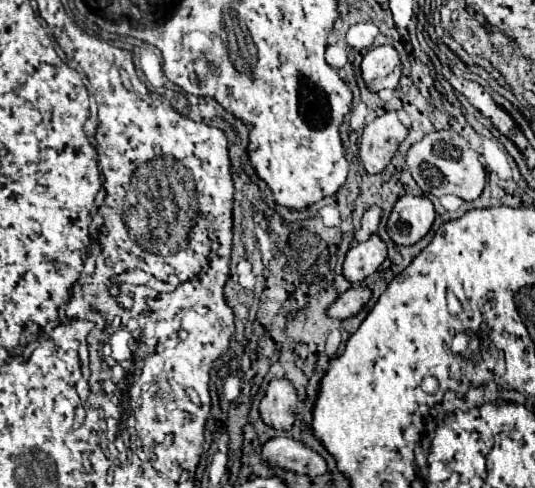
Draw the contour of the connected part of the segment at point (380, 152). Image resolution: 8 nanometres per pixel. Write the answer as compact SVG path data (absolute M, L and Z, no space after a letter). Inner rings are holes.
M387 111L375 121L371 121L361 135L361 161L367 173L381 173L393 155L397 153L399 143L407 137L407 129L399 123L395 111Z

